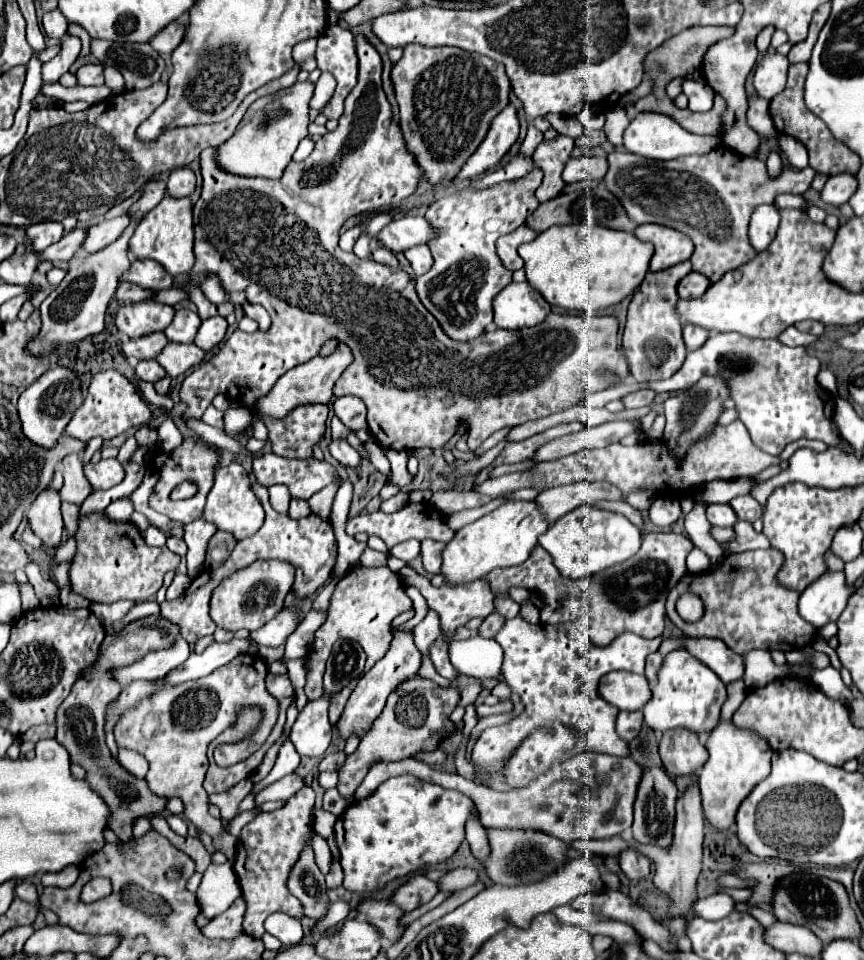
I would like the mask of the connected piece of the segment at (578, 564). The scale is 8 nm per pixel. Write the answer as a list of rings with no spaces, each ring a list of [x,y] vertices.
[[[579,506],[579,508],[571,510],[571,512],[567,512],[565,516],[561,516],[553,526],[549,526],[549,530],[539,536],[539,544],[551,554],[553,564],[559,568],[559,572],[565,578],[581,580],[581,578],[599,574],[599,572],[615,566],[615,564],[621,564],[623,560],[631,558],[639,550],[639,546],[641,546],[641,532],[623,514],[605,512],[605,510],[595,508],[595,506]]]

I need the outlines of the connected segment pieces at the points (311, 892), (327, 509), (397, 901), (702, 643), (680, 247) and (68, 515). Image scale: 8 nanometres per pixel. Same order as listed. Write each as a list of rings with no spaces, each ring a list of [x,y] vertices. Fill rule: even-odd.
[[[313,848],[303,850],[299,862],[293,864],[291,876],[287,878],[287,888],[301,900],[305,916],[311,916],[315,920],[321,920],[325,916],[329,908],[329,898],[325,888],[325,876],[315,864]]]
[[[331,482],[329,486],[321,488],[319,492],[315,492],[311,498],[309,498],[309,506],[315,514],[319,514],[321,518],[325,518],[325,522],[331,522],[331,508],[333,508],[333,500],[335,500],[335,494],[339,490],[339,484],[337,482]]]
[[[417,874],[417,876],[409,878],[405,884],[401,884],[401,886],[393,892],[391,902],[393,902],[395,906],[399,906],[401,910],[409,912],[409,910],[419,908],[421,904],[427,904],[435,894],[437,894],[437,884],[431,882],[429,878]]]
[[[665,638],[659,646],[659,654],[667,656],[669,652],[685,648],[691,656],[695,656],[699,662],[709,666],[725,684],[739,680],[743,676],[745,664],[741,656],[735,656],[721,640],[711,638]]]
[[[641,224],[635,230],[635,236],[643,242],[651,242],[655,246],[655,254],[651,258],[651,270],[665,270],[679,262],[689,260],[693,254],[693,240],[673,228],[659,224]]]
[[[63,502],[63,520],[65,520],[67,536],[73,536],[73,532],[75,532],[77,514],[79,514],[79,506],[73,506],[73,504],[69,504],[69,502]]]

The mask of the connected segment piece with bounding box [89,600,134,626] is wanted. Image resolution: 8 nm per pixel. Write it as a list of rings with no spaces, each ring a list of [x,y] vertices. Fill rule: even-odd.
[[[119,600],[111,605],[91,603],[89,609],[97,616],[104,626],[111,625],[122,619],[134,606],[130,600]]]

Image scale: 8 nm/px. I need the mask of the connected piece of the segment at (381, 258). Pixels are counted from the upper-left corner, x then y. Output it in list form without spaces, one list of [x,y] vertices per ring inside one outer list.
[[[379,247],[377,250],[375,250],[373,252],[373,257],[375,261],[381,264],[391,266],[391,268],[395,269],[399,268],[399,262],[396,256],[384,247]]]

